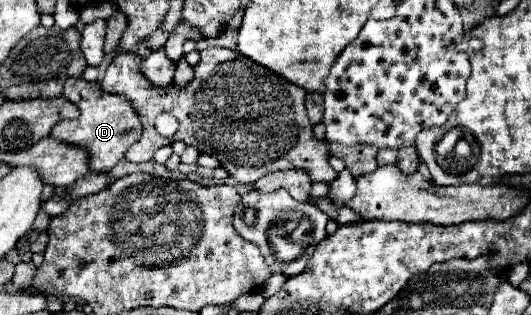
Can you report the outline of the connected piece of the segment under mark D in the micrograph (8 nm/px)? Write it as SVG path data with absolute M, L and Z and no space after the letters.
M83 78L65 80L63 96L79 106L81 116L77 120L63 120L53 130L51 136L63 144L81 146L89 152L89 172L103 174L109 172L127 152L131 144L141 138L141 122L131 104L117 94L107 94L97 82L87 82Z

